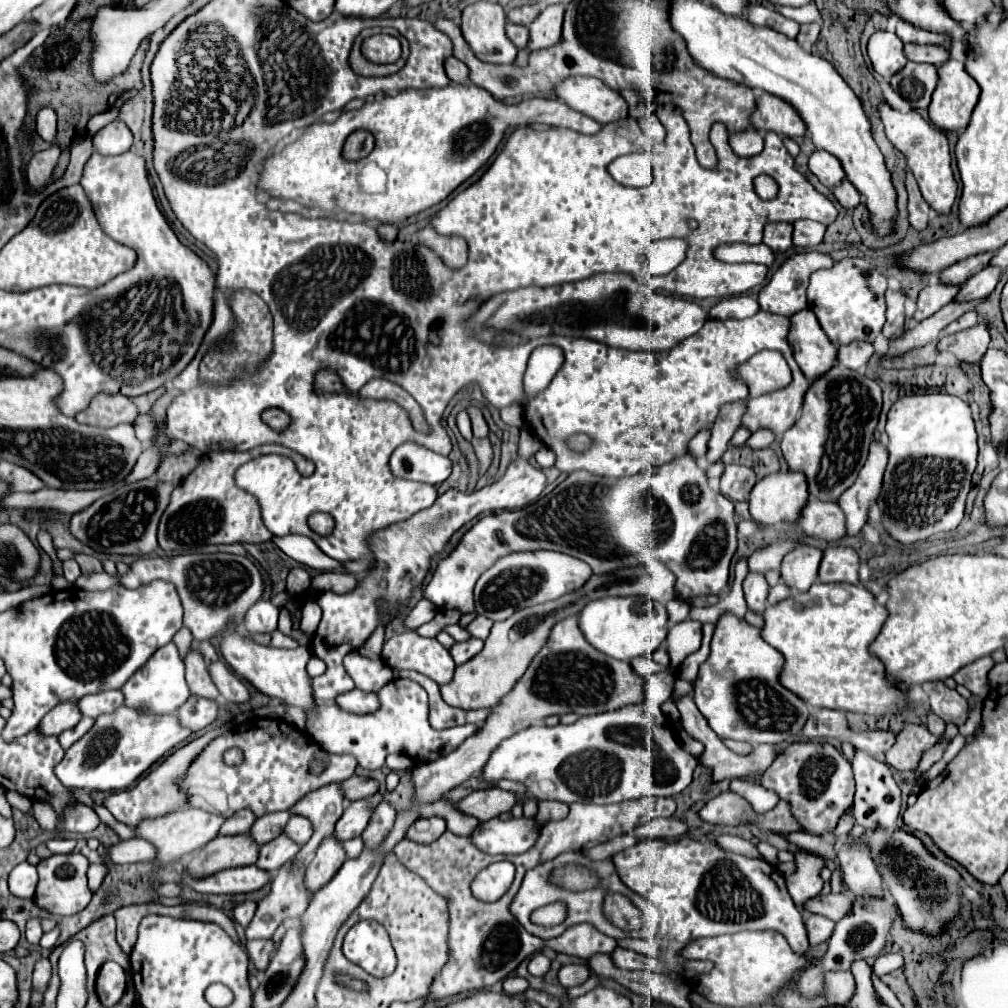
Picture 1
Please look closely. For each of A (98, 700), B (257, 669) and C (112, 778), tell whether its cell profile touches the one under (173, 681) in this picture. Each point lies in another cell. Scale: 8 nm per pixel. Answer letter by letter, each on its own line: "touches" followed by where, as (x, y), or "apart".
A: touches (123, 696)
B: apart
C: touches (147, 712)

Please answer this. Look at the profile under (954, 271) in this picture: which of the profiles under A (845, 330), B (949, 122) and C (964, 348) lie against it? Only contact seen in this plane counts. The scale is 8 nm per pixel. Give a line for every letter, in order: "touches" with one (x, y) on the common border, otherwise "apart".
A: apart
B: apart
C: apart

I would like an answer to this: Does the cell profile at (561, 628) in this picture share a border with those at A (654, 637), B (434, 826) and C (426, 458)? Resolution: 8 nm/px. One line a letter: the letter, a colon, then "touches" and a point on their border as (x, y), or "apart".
A: touches (598, 649)
B: touches (409, 826)
C: apart

